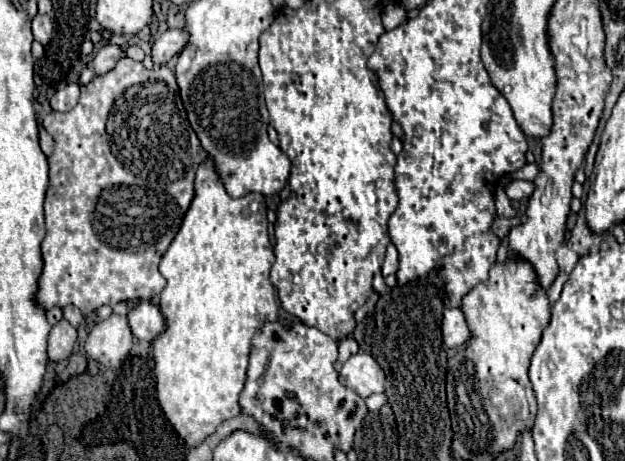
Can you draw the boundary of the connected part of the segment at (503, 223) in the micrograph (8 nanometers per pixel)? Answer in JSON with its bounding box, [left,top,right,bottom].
[493,216,521,238]

